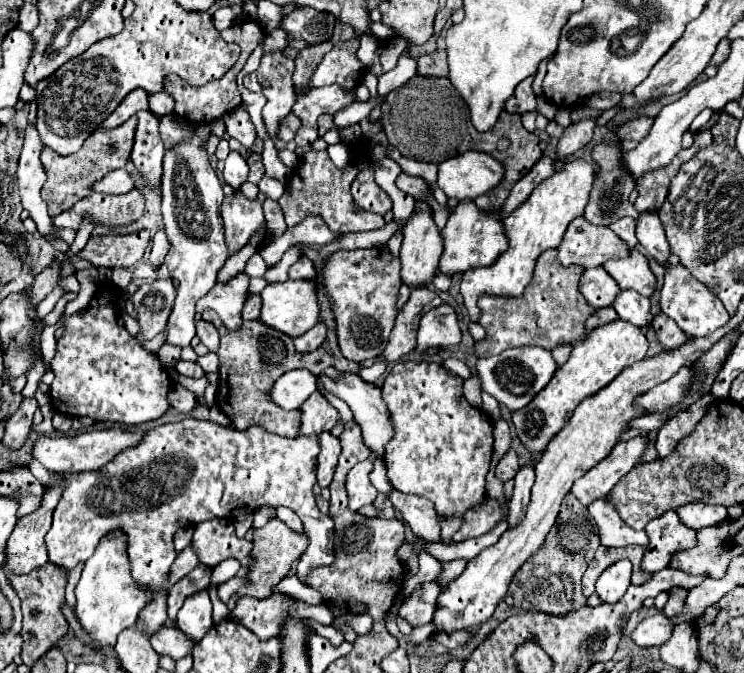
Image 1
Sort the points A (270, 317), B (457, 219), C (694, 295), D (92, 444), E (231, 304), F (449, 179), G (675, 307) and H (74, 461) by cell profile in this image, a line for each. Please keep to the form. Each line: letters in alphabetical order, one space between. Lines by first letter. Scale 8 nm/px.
A
B
C G
D H
E
F

